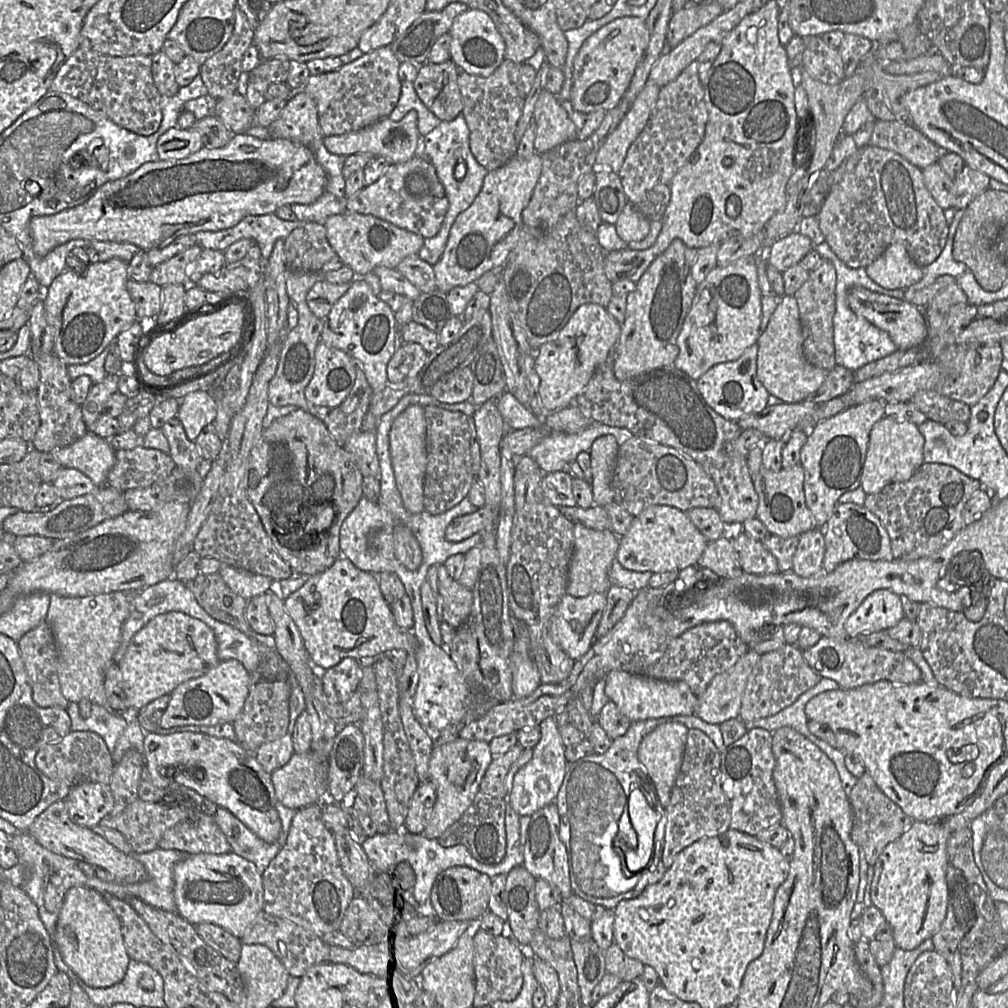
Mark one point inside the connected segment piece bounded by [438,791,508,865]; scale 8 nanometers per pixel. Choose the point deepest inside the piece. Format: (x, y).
(481, 829)

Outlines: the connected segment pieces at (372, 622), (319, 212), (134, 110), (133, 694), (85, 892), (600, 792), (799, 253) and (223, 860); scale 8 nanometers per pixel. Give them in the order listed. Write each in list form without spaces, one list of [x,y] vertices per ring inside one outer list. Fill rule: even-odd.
[[[340,556],[326,570],[310,576],[300,589],[284,600],[288,615],[296,624],[312,665],[327,670],[346,657],[360,662],[374,662],[394,649],[415,654],[417,640],[412,630],[397,626],[390,605],[379,587],[379,574],[357,568]]]
[[[325,190],[324,193],[310,204],[291,204],[290,208],[296,215],[296,220],[325,224],[328,217],[346,211],[346,198],[338,198]]]
[[[77,48],[61,65],[50,84],[50,91],[67,93],[93,109],[102,111],[117,125],[136,134],[148,136],[155,133],[162,121],[161,97],[152,76],[152,58],[149,55],[110,56],[92,51],[88,48]]]
[[[183,612],[157,615],[130,641],[118,663],[130,710],[138,711],[181,683],[206,674],[219,663],[215,634],[204,622]]]
[[[86,886],[72,887],[64,897],[56,926],[56,942],[64,962],[88,986],[110,987],[123,980],[130,957],[121,924],[106,897]]]
[[[696,714],[674,715],[635,721],[632,722],[623,736],[613,740],[611,747],[604,754],[593,753],[576,762],[569,763],[564,781],[554,801],[560,815],[560,839],[568,851],[573,894],[589,903],[603,906],[607,910],[614,910],[619,902],[623,900],[637,898],[648,886],[659,882],[667,871],[667,868],[662,862],[665,843],[666,809],[660,804],[646,768],[638,758],[638,748],[647,734],[653,731],[657,726],[668,722],[680,723],[685,725],[688,729],[699,729],[703,731],[720,751],[723,751],[727,747],[724,744],[719,725],[707,723]],[[634,789],[641,789],[655,809],[665,814],[665,819],[661,818],[656,827],[653,857],[650,863],[637,873],[632,872],[626,865],[625,855],[621,846],[615,846],[615,839],[619,833],[620,820],[625,812],[629,815],[629,796]]]
[[[792,232],[769,248],[768,266],[784,272],[791,266],[800,263],[812,249],[813,244],[807,236],[800,232]]]
[[[234,852],[187,855],[174,867],[176,912],[192,925],[211,923],[240,939],[263,911],[262,878],[255,864]]]

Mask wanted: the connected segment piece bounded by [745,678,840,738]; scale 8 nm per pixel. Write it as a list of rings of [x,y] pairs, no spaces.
[[[821,678],[814,687],[801,694],[788,707],[782,709],[780,712],[772,716],[760,718],[755,721],[745,722],[745,726],[747,730],[759,727],[770,732],[774,732],[781,727],[788,726],[808,738],[808,735],[811,732],[808,730],[808,718],[804,711],[806,703],[812,697],[821,692],[827,690],[837,690],[839,688],[839,685],[835,681],[828,678]]]

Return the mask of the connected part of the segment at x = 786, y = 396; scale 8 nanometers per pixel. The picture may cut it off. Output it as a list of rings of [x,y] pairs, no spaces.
[[[793,295],[782,296],[757,340],[757,378],[771,396],[785,404],[804,402],[822,385],[828,372],[811,365],[803,354],[799,308]]]

